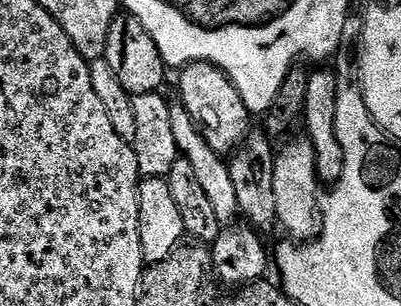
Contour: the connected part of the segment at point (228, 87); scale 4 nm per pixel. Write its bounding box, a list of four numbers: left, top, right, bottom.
[177,60,252,154]

